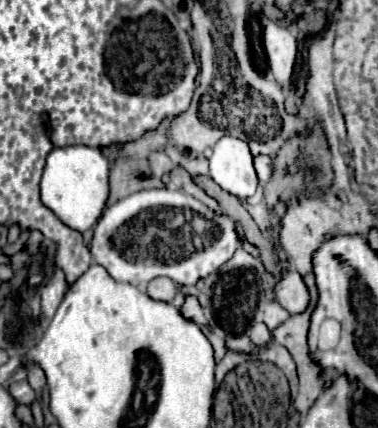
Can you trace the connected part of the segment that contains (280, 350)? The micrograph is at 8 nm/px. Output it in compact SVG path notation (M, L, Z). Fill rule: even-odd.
M269 343L269 347L265 349L265 361L273 361L285 373L285 377L289 377L291 395L295 395L297 393L297 373L295 373L295 361L289 355L289 351L279 343Z

